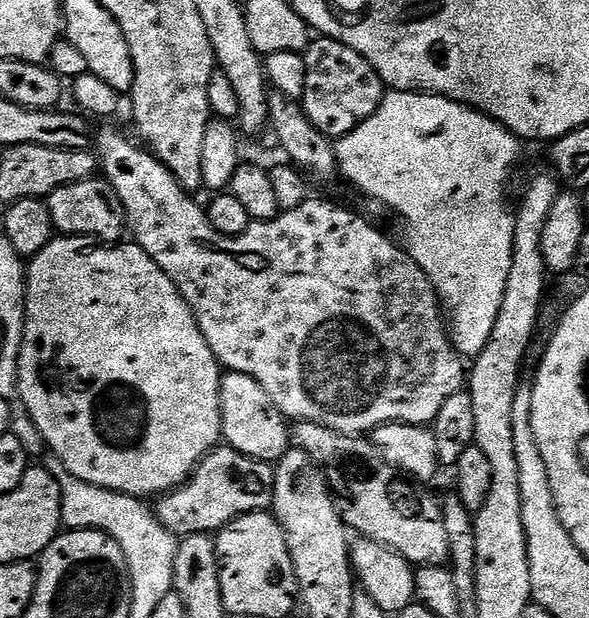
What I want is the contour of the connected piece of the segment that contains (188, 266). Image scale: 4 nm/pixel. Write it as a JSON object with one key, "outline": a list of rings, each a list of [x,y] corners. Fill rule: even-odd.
{"outline":[[[103,131],[97,135],[97,159],[101,164],[101,175],[113,185],[117,197],[121,197],[130,238],[141,249],[145,249],[149,257],[153,257],[153,261],[167,274],[169,281],[173,281],[181,297],[185,297],[197,317],[201,333],[205,333],[205,341],[209,341],[209,349],[213,349],[217,357],[220,368],[253,377],[253,381],[257,381],[257,385],[261,385],[261,389],[265,389],[265,393],[273,397],[273,405],[277,405],[277,409],[281,409],[281,413],[286,415],[288,420],[320,423],[342,435],[361,436],[366,436],[386,423],[408,423],[426,427],[434,424],[437,413],[441,413],[441,405],[445,405],[445,401],[449,401],[453,393],[464,390],[465,359],[456,351],[449,334],[439,293],[430,277],[421,269],[421,265],[417,265],[417,261],[413,261],[411,254],[396,240],[395,244],[389,236],[382,235],[369,220],[354,215],[349,208],[338,207],[335,203],[326,203],[325,200],[315,197],[308,197],[305,205],[297,205],[297,209],[284,211],[275,219],[253,221],[247,226],[245,233],[237,237],[222,235],[217,233],[217,229],[213,229],[206,210],[195,204],[196,196],[180,185],[177,177],[169,173],[169,169],[157,156],[138,142],[135,143],[130,143],[119,131]]]}

